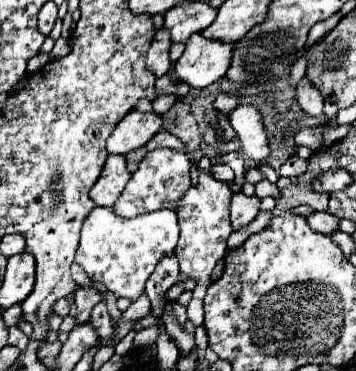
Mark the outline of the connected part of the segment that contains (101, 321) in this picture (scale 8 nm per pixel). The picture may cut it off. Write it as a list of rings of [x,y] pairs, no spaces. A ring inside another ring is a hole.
[[[100,302],[100,306],[96,306],[96,308],[92,310],[90,322],[92,322],[92,326],[98,330],[98,334],[100,334],[100,338],[102,338],[104,344],[112,342],[112,338],[114,338],[114,328],[112,328],[112,322],[110,322],[110,314],[108,314],[108,310],[106,310],[106,302]]]

